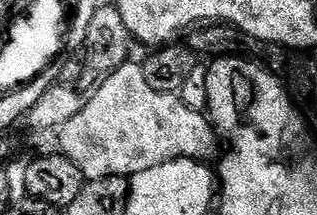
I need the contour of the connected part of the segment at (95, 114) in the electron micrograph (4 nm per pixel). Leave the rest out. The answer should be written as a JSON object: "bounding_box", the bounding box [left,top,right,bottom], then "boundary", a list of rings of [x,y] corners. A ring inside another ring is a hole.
{"bounding_box":[57,60,217,180],"boundary":[[[129,60],[113,71],[87,99],[81,112],[77,112],[77,116],[73,116],[73,120],[69,120],[58,131],[57,137],[58,149],[66,158],[73,160],[77,168],[81,168],[84,179],[87,180],[109,177],[130,179],[132,175],[178,158],[210,160],[209,158],[216,157],[217,131],[208,115],[193,107],[187,107],[179,96],[153,92],[153,88],[145,84],[142,65],[135,60]]]}

